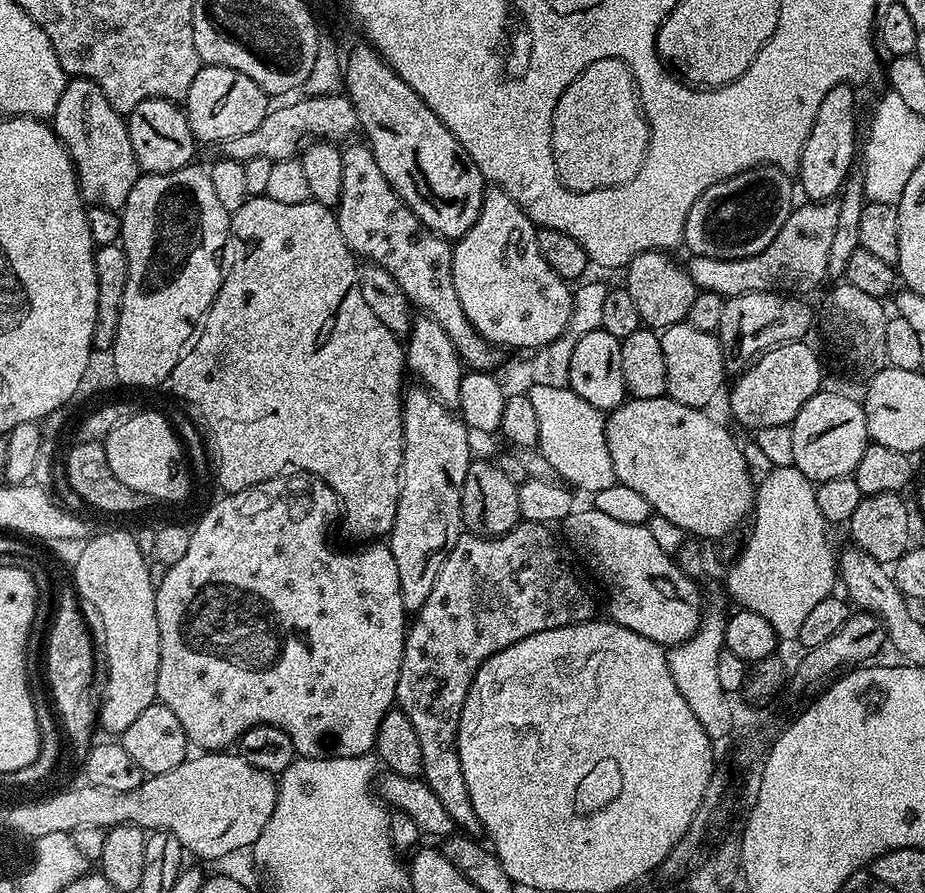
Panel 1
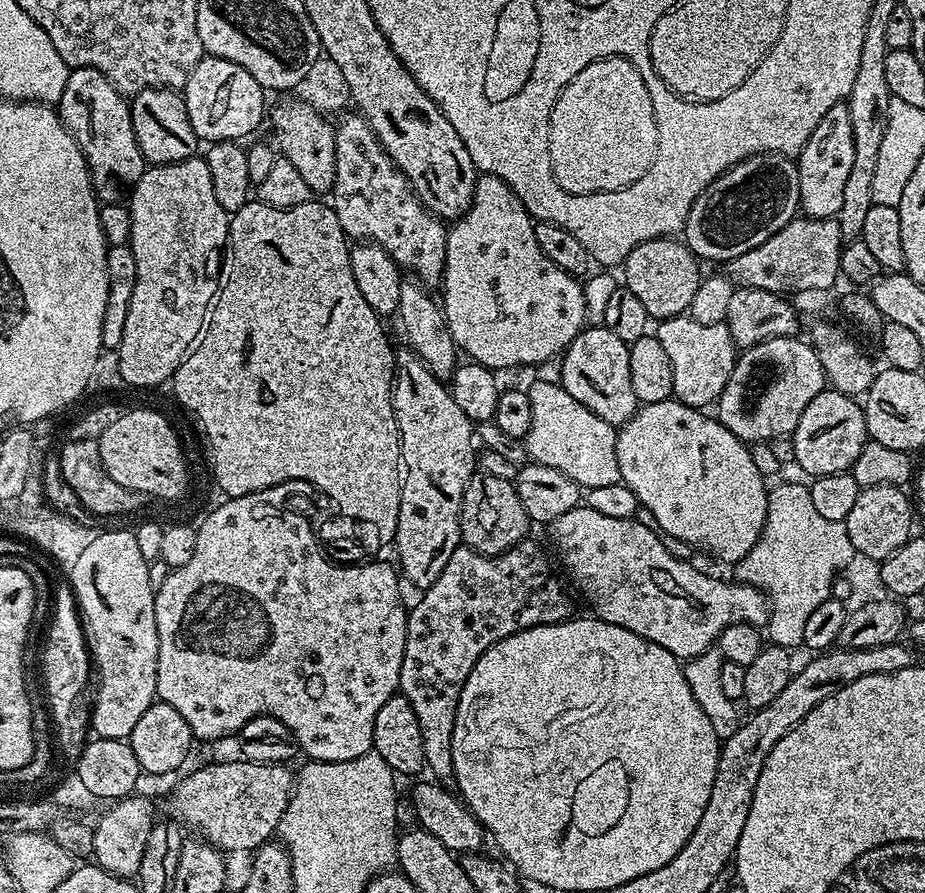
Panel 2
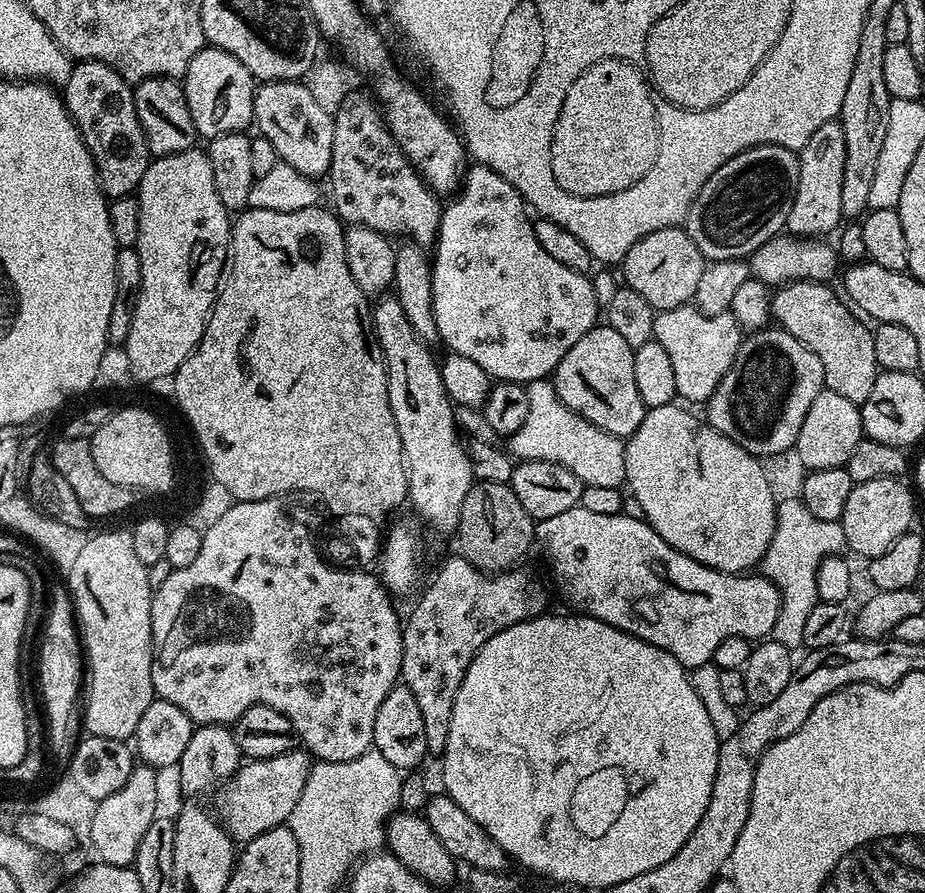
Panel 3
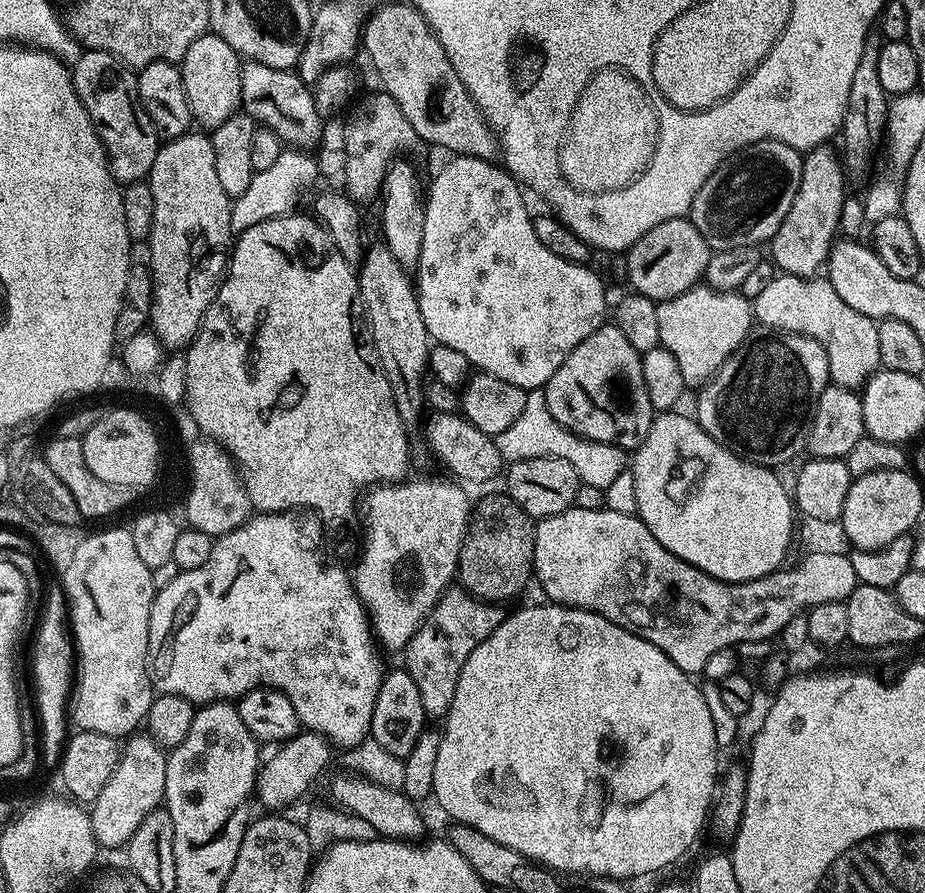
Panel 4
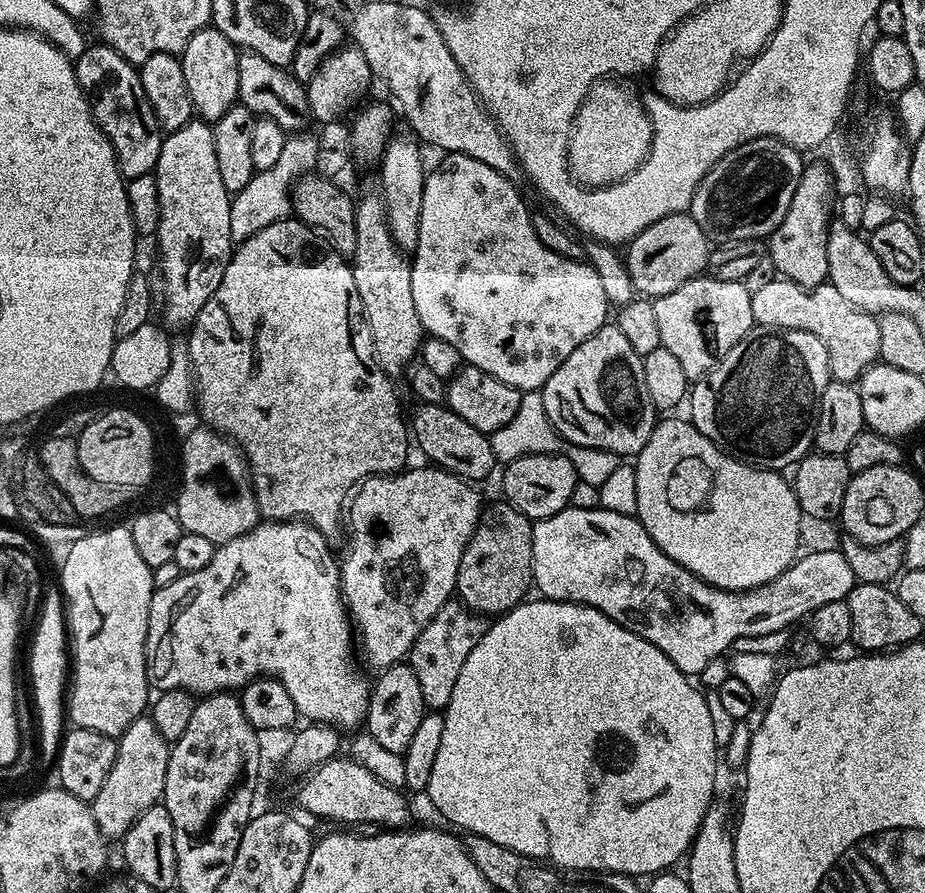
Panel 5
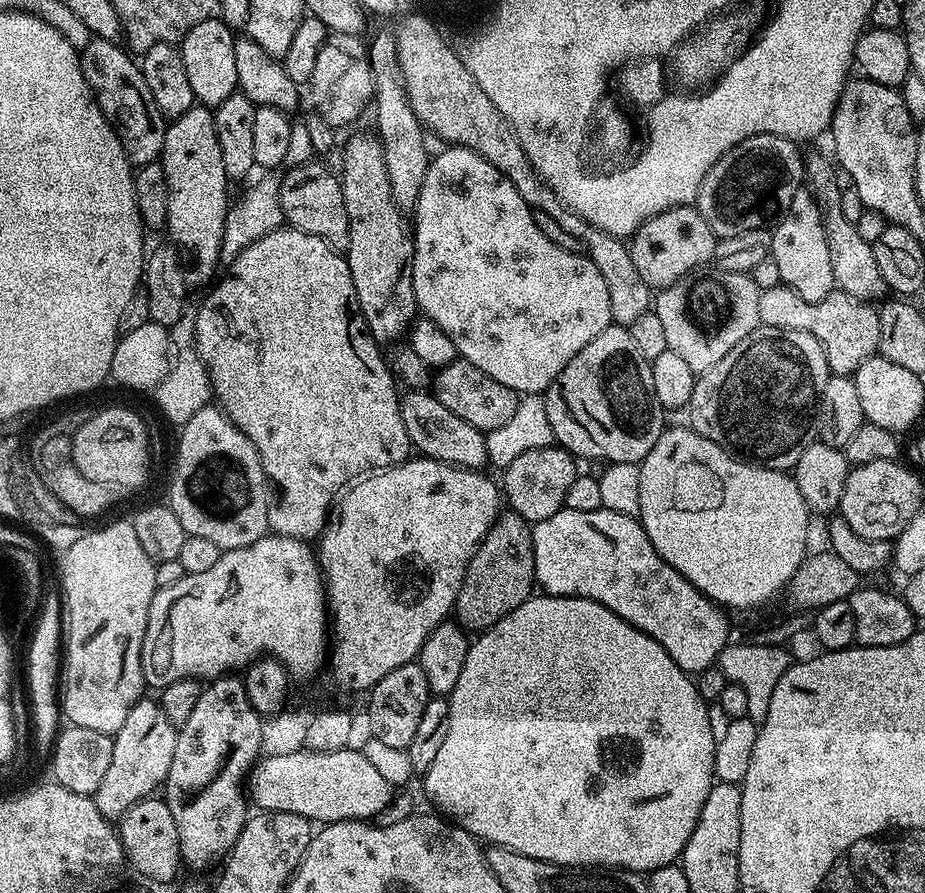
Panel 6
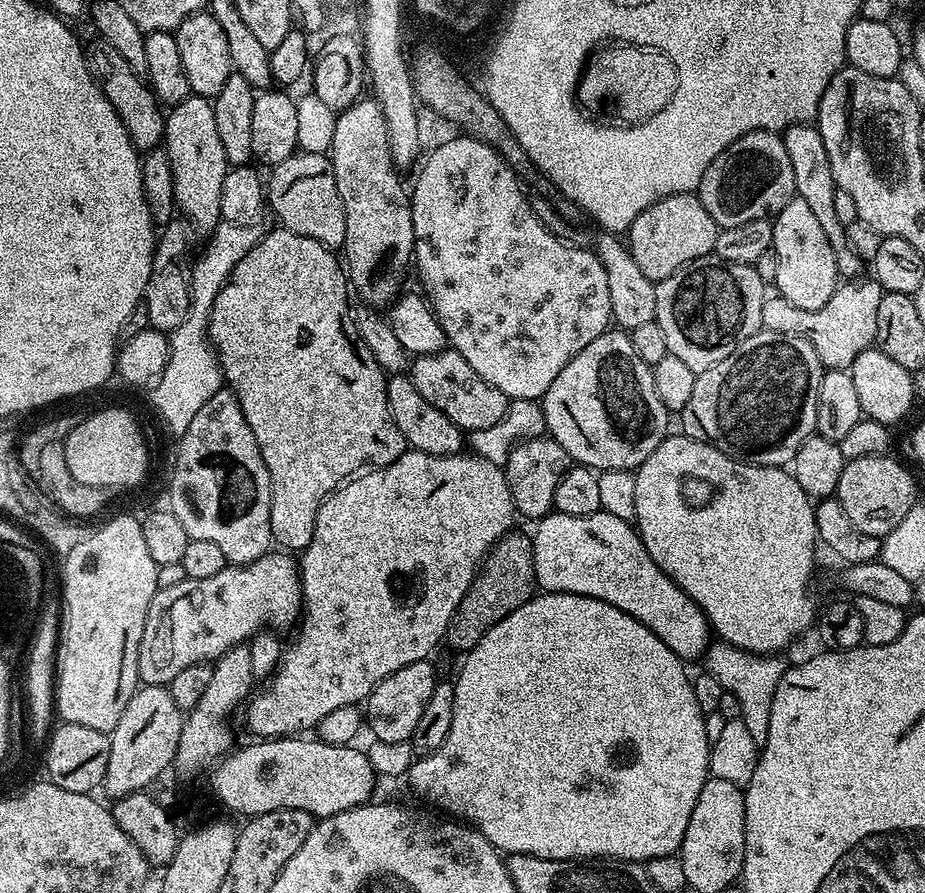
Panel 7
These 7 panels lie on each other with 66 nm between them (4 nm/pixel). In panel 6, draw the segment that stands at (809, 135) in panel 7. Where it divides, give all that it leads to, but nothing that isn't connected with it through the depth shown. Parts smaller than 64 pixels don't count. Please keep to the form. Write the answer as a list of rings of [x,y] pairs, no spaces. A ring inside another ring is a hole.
[[[824,156],[807,157],[806,184],[822,214],[822,230],[826,230],[826,246],[830,249],[830,266],[834,270],[834,282],[839,291],[857,300],[872,302],[875,301],[875,296],[883,297],[883,292],[886,292],[882,270],[878,270],[878,262],[874,262],[872,245],[862,238],[862,234],[858,234],[850,218],[842,214],[842,184],[836,181],[838,172],[833,161],[829,157],[828,160]]]

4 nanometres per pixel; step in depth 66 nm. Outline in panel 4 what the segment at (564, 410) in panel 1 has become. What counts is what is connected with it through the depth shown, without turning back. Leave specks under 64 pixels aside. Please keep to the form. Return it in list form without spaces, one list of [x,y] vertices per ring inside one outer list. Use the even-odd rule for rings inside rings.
[[[540,390],[528,392],[522,415],[494,439],[498,446],[498,454],[502,454],[505,462],[529,460],[539,456],[562,458],[570,462],[570,466],[574,466],[580,483],[586,486],[606,489],[618,475],[626,471],[625,449],[617,448],[615,444],[588,440],[587,437],[579,436],[571,429],[564,428],[546,406],[546,398]]]

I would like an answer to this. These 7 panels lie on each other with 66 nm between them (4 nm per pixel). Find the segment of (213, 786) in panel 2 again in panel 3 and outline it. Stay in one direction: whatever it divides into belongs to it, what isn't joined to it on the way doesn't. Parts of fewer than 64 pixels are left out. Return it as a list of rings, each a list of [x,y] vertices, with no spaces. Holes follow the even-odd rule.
[[[304,750],[241,763],[240,769],[219,785],[215,793],[215,811],[233,841],[247,842],[258,838],[258,834],[266,834],[266,830],[287,825],[294,806],[298,806],[298,798],[302,798],[302,786],[306,786],[309,767],[310,756]]]

